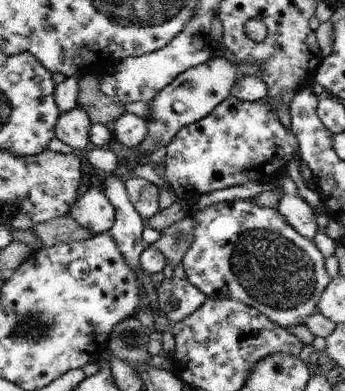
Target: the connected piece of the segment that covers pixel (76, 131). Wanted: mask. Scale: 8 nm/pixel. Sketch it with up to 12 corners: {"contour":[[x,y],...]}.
{"contour":[[83,108],[59,113],[55,137],[73,149],[91,146]]}

